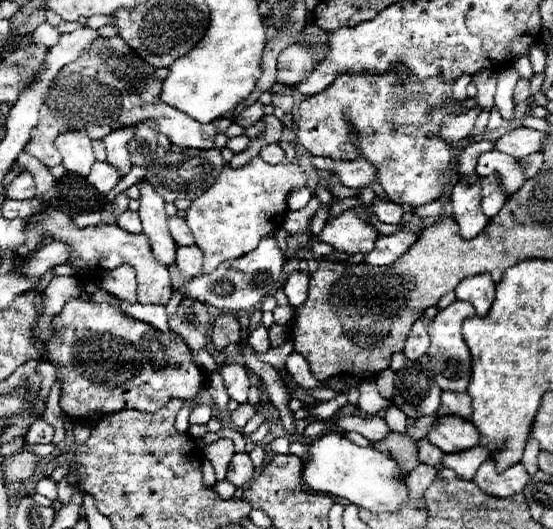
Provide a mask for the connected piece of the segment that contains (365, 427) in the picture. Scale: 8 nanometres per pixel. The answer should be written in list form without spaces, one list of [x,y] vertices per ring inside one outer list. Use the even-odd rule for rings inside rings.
[[[350,414],[350,416],[334,416],[336,426],[344,428],[344,432],[358,432],[364,438],[368,438],[370,442],[382,440],[390,434],[384,418],[380,416],[358,416],[358,414]]]

